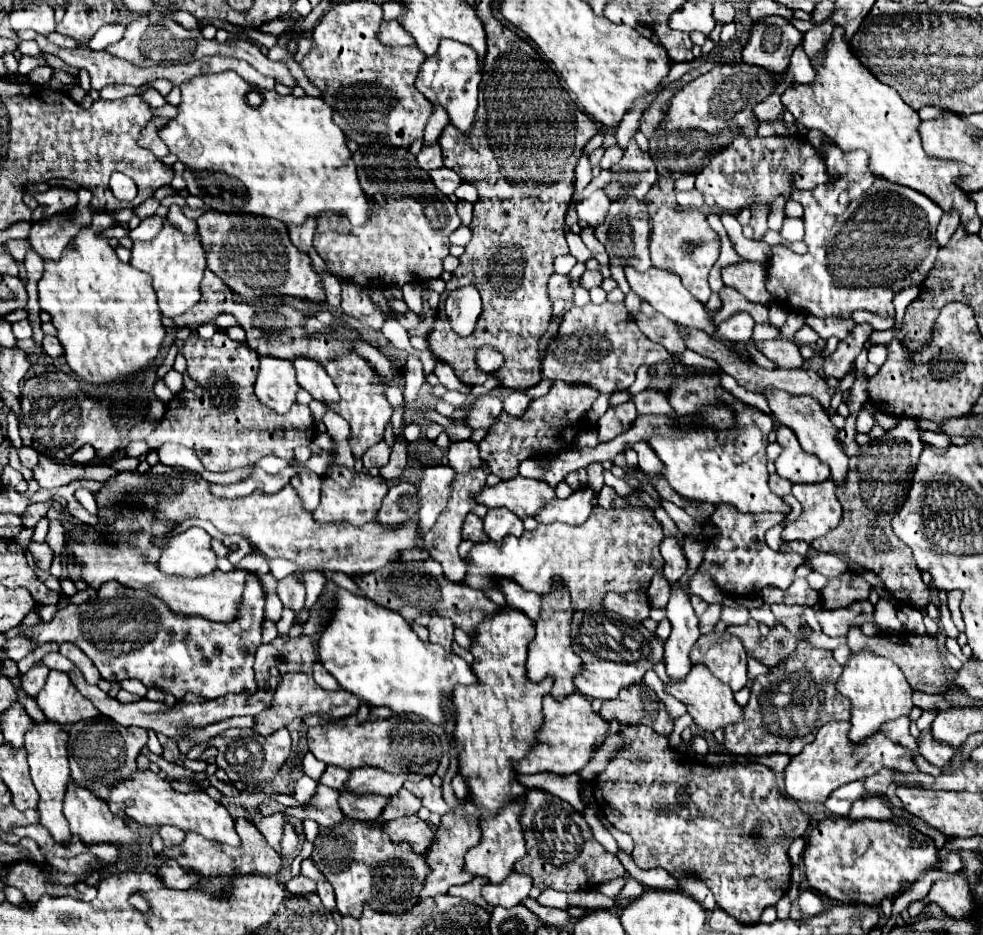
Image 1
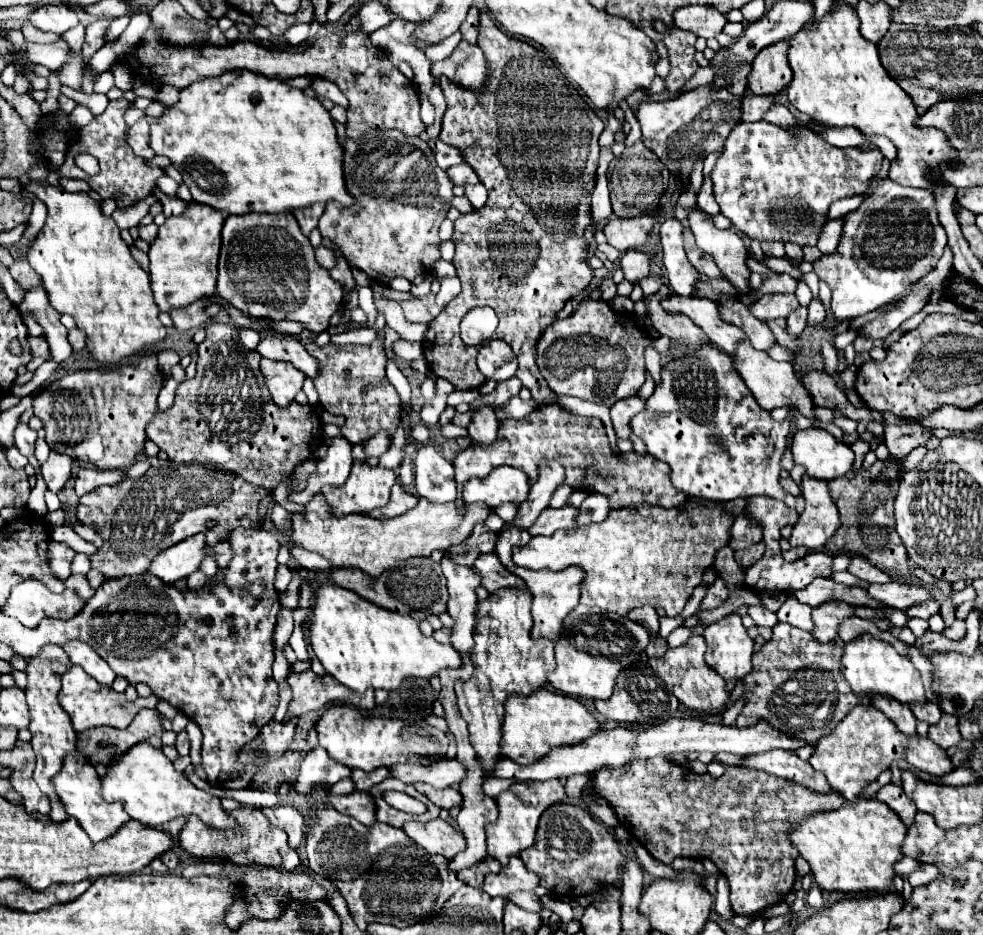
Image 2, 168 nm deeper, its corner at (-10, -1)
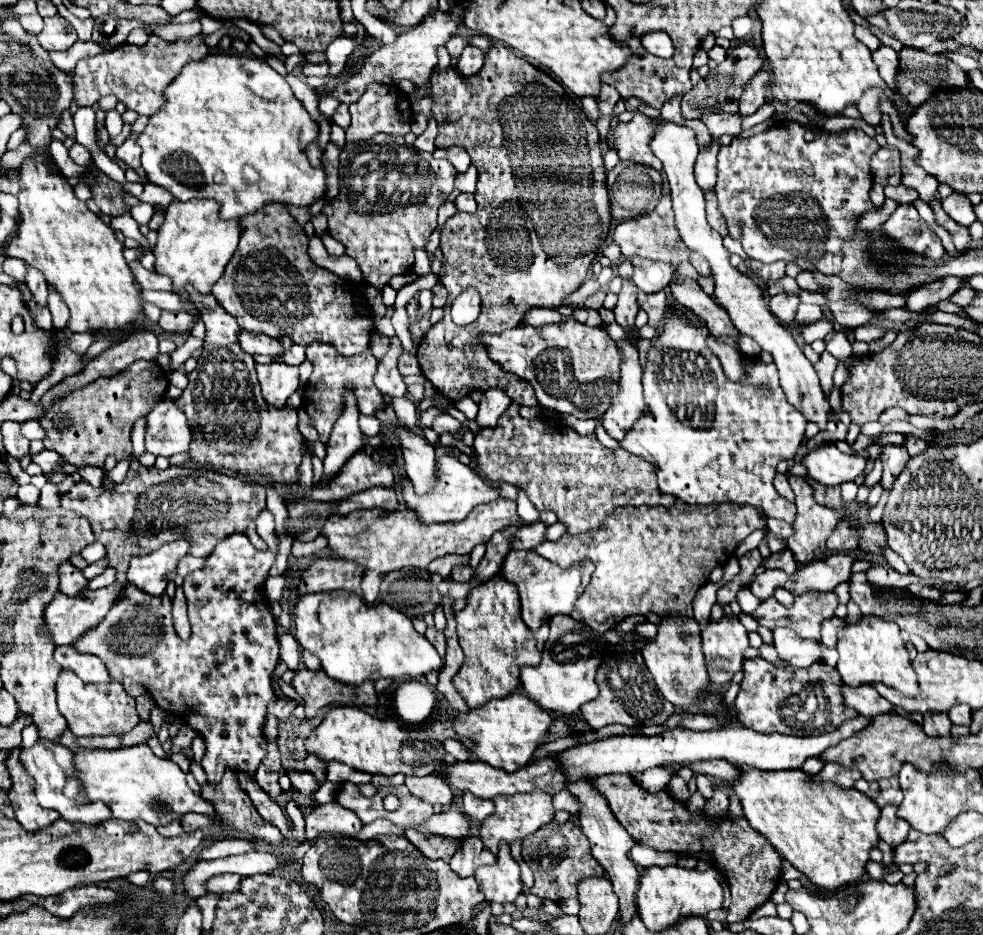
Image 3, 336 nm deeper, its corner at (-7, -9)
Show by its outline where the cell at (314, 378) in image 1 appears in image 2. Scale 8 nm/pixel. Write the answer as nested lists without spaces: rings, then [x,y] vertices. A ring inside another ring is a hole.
[[[292,336],[264,338],[258,344],[258,352],[264,358],[272,358],[272,360],[280,360],[280,362],[290,362],[290,364],[294,364],[298,370],[302,370],[310,378],[314,378],[318,374],[316,358],[312,358],[306,352],[306,348],[298,340],[294,340]]]

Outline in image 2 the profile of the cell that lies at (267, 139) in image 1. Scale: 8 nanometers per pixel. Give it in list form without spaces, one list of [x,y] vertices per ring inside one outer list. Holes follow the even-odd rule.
[[[250,70],[224,72],[216,78],[204,78],[190,84],[180,92],[178,102],[166,110],[150,126],[150,148],[158,156],[166,156],[172,166],[186,174],[196,186],[202,174],[220,174],[224,184],[214,198],[200,190],[200,196],[208,196],[206,204],[226,210],[230,214],[248,212],[292,212],[314,202],[338,200],[342,206],[354,204],[348,196],[342,174],[344,150],[336,140],[336,128],[330,114],[316,98],[308,98],[302,90],[292,88],[286,80],[266,78]]]

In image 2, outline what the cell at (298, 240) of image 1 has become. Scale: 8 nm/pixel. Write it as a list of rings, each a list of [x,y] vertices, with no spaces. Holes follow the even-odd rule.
[[[310,204],[306,208],[294,210],[294,216],[296,216],[296,220],[298,220],[298,224],[306,236],[318,226],[322,212],[324,212],[324,204]]]

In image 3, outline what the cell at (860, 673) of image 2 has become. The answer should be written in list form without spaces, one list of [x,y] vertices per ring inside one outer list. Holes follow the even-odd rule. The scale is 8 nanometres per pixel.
[[[863,616],[859,624],[847,626],[845,632],[841,632],[841,636],[837,640],[837,652],[839,652],[837,670],[839,670],[845,686],[857,688],[863,684],[881,682],[907,696],[919,694],[917,674],[911,668],[911,662],[909,662],[909,656],[907,656],[907,650],[901,640],[901,632],[899,632],[897,624],[877,618],[877,616]]]

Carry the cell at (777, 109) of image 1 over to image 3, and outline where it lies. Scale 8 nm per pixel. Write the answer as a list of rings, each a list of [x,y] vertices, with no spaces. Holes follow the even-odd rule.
[[[711,112],[711,114],[705,114],[701,118],[711,136],[713,138],[721,138],[723,134],[729,134],[729,136],[739,136],[743,132],[741,128],[741,114],[729,114],[729,112]]]

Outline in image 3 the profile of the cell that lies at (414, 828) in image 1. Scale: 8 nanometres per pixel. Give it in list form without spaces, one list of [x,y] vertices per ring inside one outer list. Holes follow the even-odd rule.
[[[407,830],[405,836],[429,860],[445,860],[445,862],[449,862],[453,858],[453,854],[461,848],[459,840],[453,840],[453,838],[449,840],[449,838],[443,838],[443,836],[437,836],[437,834],[423,834],[423,832],[417,832],[417,830]]]

